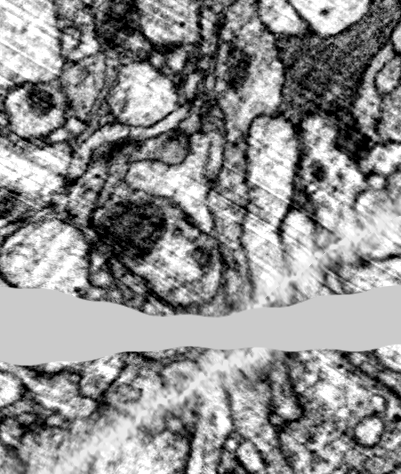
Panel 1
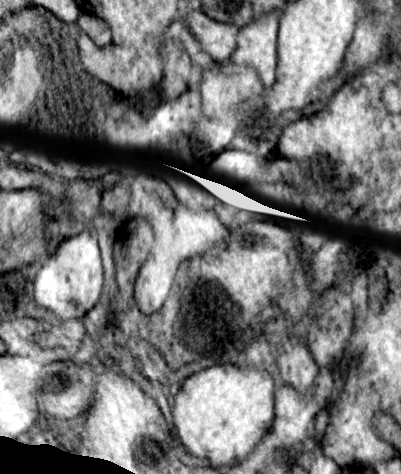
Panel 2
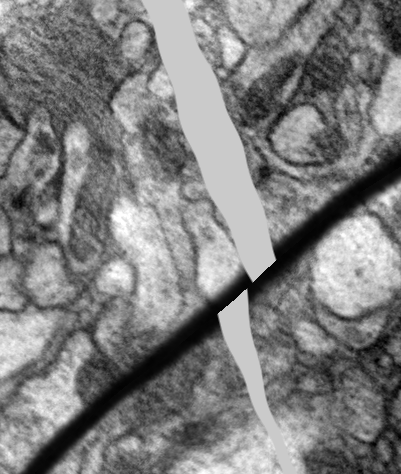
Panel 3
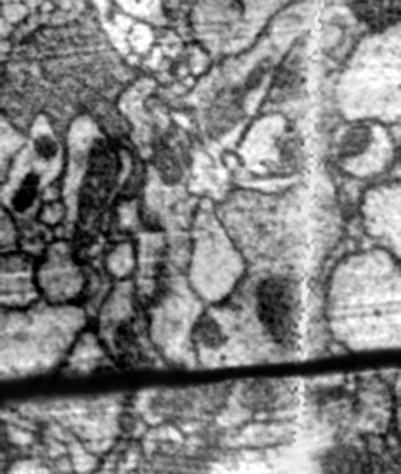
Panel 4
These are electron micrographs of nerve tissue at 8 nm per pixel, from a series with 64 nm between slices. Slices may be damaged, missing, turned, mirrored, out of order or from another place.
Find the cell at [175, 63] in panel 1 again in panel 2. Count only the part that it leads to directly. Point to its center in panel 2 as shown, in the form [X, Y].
[63, 228]

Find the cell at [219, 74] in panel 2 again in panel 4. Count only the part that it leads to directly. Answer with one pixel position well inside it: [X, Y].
[59, 276]

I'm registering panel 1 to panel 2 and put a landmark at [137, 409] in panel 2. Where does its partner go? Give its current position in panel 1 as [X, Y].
[36, 190]

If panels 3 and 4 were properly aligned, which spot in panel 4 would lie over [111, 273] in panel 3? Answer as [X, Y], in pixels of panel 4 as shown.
[112, 263]

